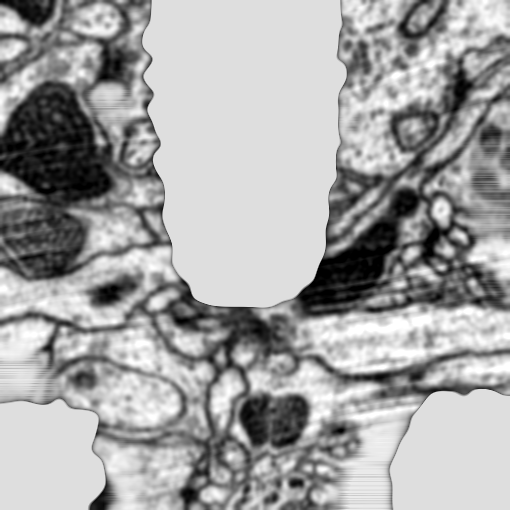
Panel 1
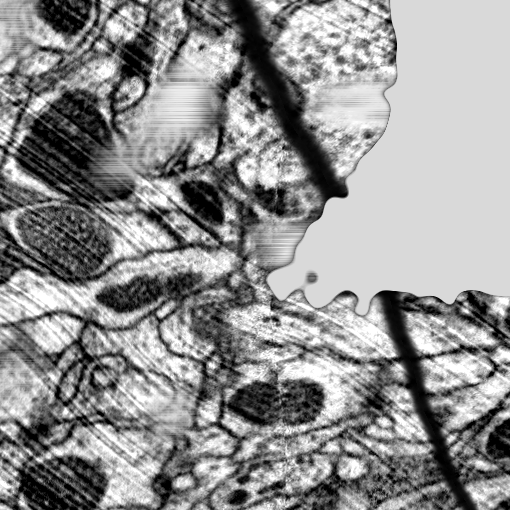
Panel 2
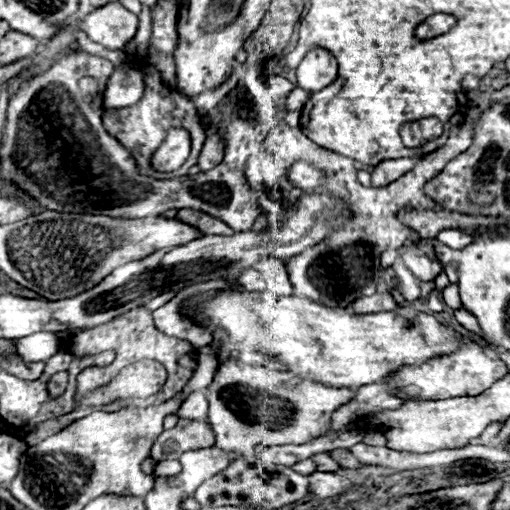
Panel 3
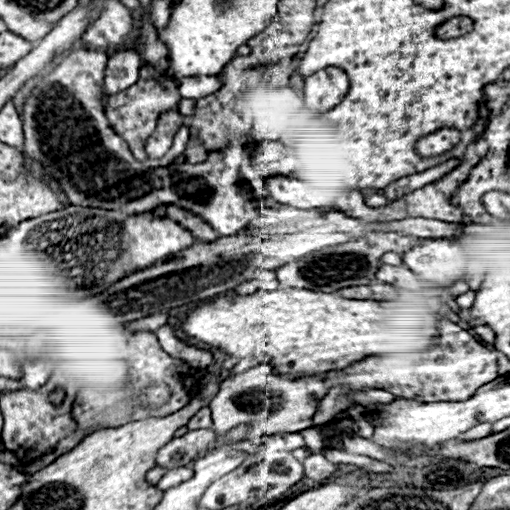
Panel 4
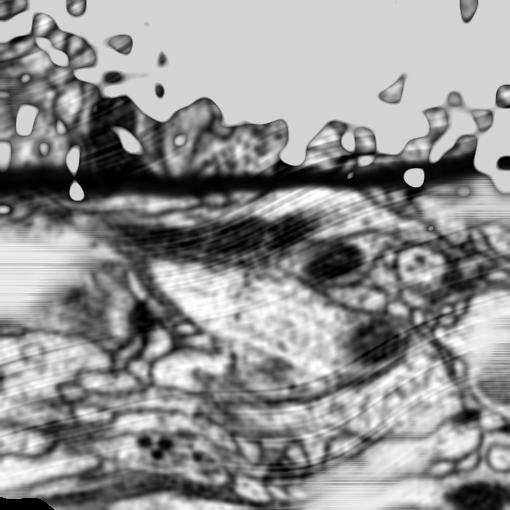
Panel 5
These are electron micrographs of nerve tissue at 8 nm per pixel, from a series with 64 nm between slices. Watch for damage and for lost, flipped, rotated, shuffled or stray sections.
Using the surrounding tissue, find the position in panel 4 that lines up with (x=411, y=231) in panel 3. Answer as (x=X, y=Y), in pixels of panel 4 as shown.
(x=425, y=240)

